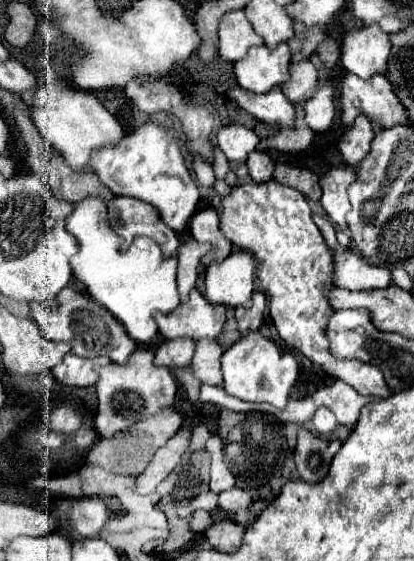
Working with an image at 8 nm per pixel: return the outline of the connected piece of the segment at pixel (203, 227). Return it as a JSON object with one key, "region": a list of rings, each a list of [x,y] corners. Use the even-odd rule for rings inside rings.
{"region":[[[204,208],[196,212],[196,216],[192,216],[190,220],[190,232],[194,240],[210,242],[214,246],[216,260],[224,260],[232,252],[232,242],[228,242],[228,238],[222,236],[218,212],[214,208]]]}

